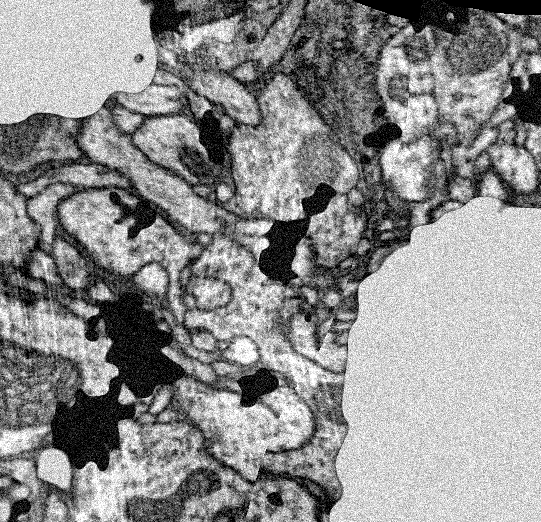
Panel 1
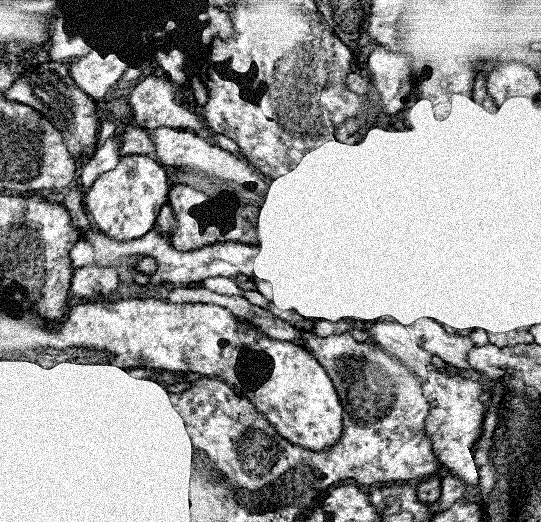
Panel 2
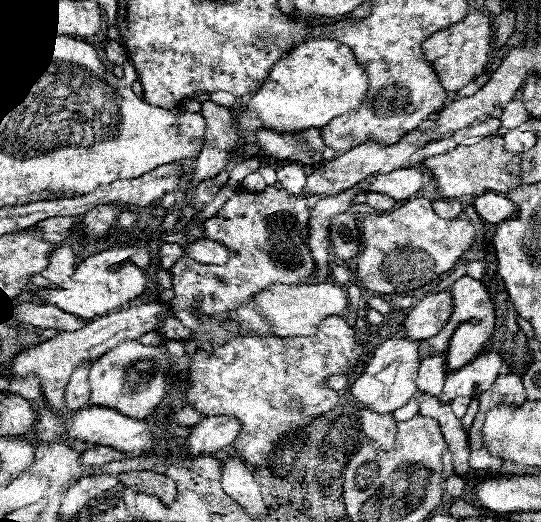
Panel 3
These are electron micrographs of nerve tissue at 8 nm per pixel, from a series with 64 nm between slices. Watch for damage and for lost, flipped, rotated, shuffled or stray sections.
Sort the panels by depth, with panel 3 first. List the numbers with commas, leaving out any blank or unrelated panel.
3, 1, 2

